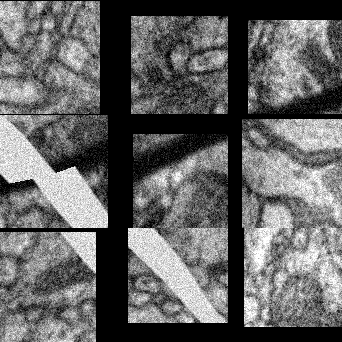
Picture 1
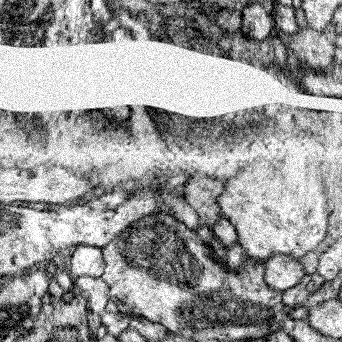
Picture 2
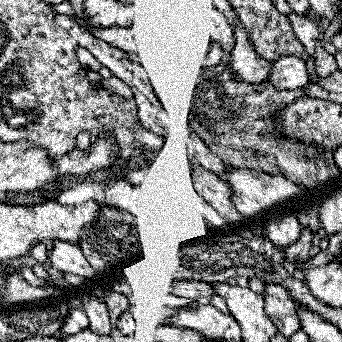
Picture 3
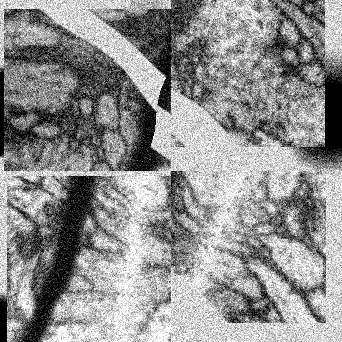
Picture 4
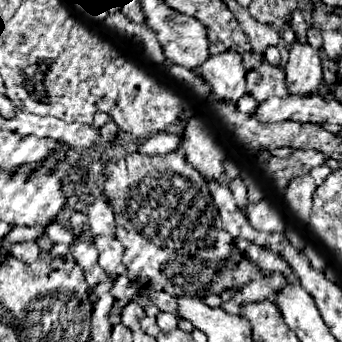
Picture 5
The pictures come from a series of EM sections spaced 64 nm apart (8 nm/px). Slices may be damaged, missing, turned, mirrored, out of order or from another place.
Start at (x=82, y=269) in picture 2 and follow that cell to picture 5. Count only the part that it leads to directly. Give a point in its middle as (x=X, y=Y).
(x=101, y=218)

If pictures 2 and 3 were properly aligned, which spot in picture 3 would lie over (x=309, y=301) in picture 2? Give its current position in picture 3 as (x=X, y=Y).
(x=315, y=262)

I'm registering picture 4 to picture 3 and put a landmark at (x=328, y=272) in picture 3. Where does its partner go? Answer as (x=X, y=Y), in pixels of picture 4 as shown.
(x=295, y=240)

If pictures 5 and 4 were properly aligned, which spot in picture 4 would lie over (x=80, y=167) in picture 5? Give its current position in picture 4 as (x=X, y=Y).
(x=77, y=56)

